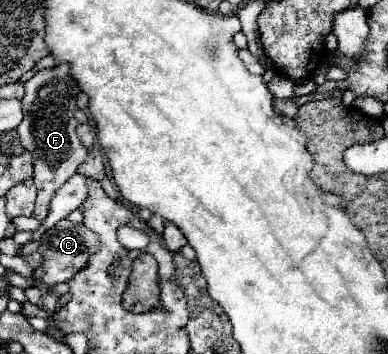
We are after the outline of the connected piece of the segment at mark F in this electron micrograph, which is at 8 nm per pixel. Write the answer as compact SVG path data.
M58 64L54 68L40 70L26 84L26 94L22 98L24 120L16 128L22 146L34 156L34 184L38 188L34 218L44 220L48 214L48 204L56 190L76 174L76 168L88 158L88 148L78 140L76 126L76 98L82 92L78 82L70 76L70 64Z

